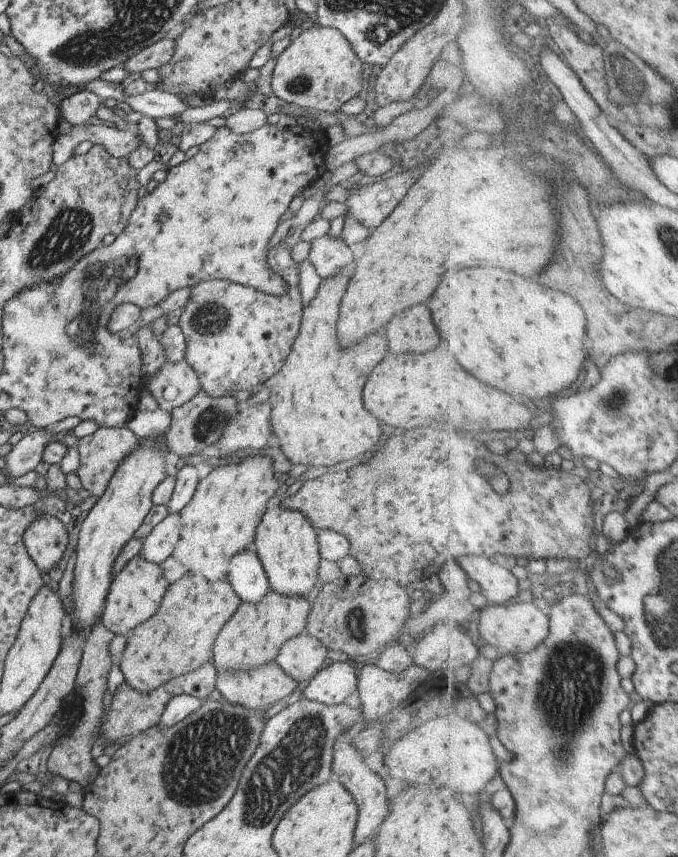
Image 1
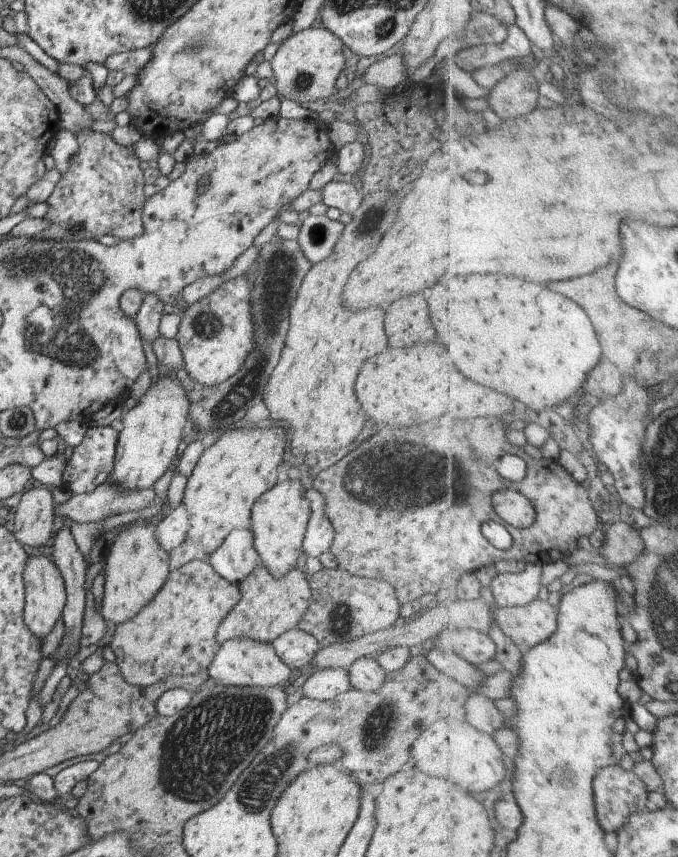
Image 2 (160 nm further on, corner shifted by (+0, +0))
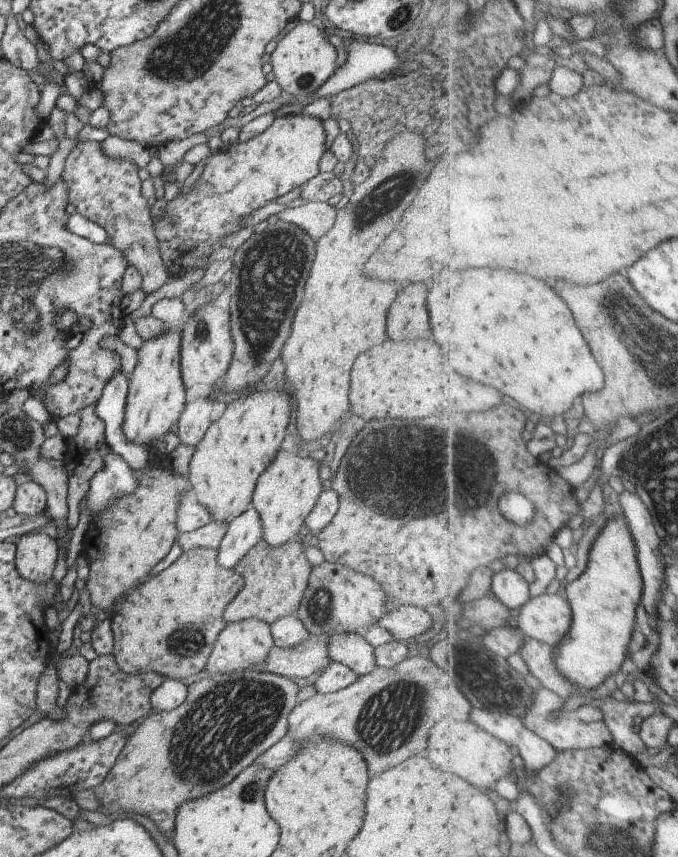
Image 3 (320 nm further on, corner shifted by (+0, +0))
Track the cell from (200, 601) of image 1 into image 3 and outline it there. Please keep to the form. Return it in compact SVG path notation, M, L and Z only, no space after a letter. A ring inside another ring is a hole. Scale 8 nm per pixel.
M191 548L181 552L175 562L171 562L147 582L141 583L139 588L130 590L118 604L117 610L109 618L113 645L111 653L124 673L143 676L156 674L160 678L170 679L202 675L216 636L226 625L222 617L223 609L243 584L235 570L219 568L215 556L217 552L207 548Z

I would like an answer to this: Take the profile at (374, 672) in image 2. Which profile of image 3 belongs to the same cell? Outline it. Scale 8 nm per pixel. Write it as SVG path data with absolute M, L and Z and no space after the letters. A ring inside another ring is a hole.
M361 632L333 633L327 638L327 642L330 660L343 663L359 677L369 674L376 667L374 648L363 639Z

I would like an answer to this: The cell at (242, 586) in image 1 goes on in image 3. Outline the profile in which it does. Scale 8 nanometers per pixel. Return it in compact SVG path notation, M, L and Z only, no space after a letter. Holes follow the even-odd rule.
M249 506L231 520L217 552L217 564L233 568L235 562L262 538L262 528L257 511Z

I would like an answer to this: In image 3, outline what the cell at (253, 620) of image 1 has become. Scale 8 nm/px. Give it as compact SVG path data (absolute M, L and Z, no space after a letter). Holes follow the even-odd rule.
M299 538L286 540L276 547L259 539L235 566L235 570L243 576L243 588L223 609L225 624L253 617L269 625L279 617L295 614L312 569L301 548Z

